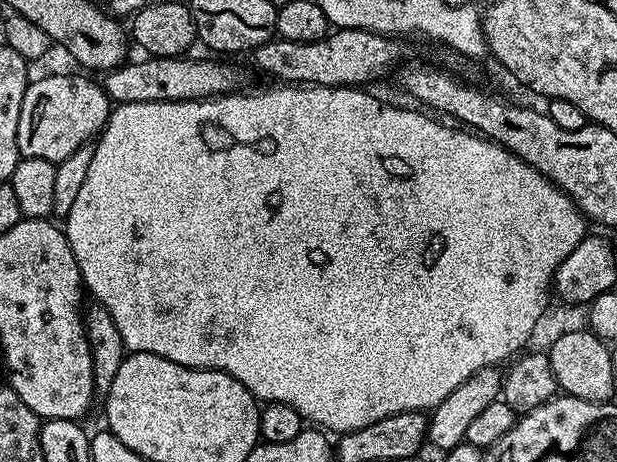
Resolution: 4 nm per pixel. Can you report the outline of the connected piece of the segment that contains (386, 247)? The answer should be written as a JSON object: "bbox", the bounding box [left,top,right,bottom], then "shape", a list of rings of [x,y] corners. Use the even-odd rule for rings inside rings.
{"bbox":[65,83,588,435],"shape":[[[279,83],[279,84],[276,84],[276,85],[275,85],[275,86],[274,86],[274,87],[275,87],[275,88],[276,88],[276,89],[263,89],[263,90],[261,90],[261,91],[260,91],[260,93],[243,93],[243,92],[244,92],[244,91],[236,91],[236,92],[233,92],[233,93],[224,93],[224,94],[223,94],[223,96],[222,96],[222,97],[209,97],[209,98],[207,98],[207,100],[206,100],[206,102],[205,102],[205,103],[156,103],[156,104],[154,104],[154,105],[138,105],[138,104],[137,104],[137,103],[125,103],[125,104],[124,104],[124,105],[120,105],[120,104],[116,104],[116,105],[115,105],[115,106],[114,106],[114,108],[112,108],[112,110],[111,110],[111,117],[110,117],[110,119],[108,119],[108,121],[107,121],[107,125],[106,125],[106,127],[104,127],[104,128],[103,128],[103,132],[102,132],[102,133],[100,133],[100,134],[99,134],[99,136],[98,136],[98,138],[97,138],[97,140],[96,140],[96,141],[95,141],[95,142],[94,142],[94,147],[95,147],[95,150],[94,150],[94,151],[93,151],[93,163],[89,163],[89,172],[88,172],[88,173],[87,173],[87,174],[86,174],[86,176],[85,176],[85,183],[83,183],[83,184],[82,184],[82,186],[81,186],[81,191],[79,191],[79,192],[78,192],[78,196],[77,196],[77,198],[75,198],[75,200],[74,200],[74,201],[73,201],[73,207],[72,207],[72,210],[71,210],[71,211],[69,211],[69,212],[68,212],[68,213],[67,213],[67,214],[66,214],[66,216],[65,216],[65,222],[67,222],[67,225],[66,225],[66,224],[65,224],[65,232],[66,232],[66,234],[67,234],[67,242],[68,242],[68,243],[69,243],[69,247],[70,247],[70,248],[71,248],[71,250],[72,250],[72,251],[73,251],[73,255],[74,255],[74,256],[75,256],[75,258],[76,258],[76,259],[77,259],[77,267],[78,267],[78,268],[79,268],[79,270],[80,270],[80,271],[81,271],[81,275],[82,275],[82,276],[83,276],[83,283],[84,283],[84,286],[85,286],[85,289],[86,289],[86,292],[87,292],[87,293],[88,293],[88,294],[90,294],[90,296],[91,296],[91,293],[92,293],[92,295],[93,295],[93,296],[95,296],[95,297],[92,297],[92,298],[94,298],[94,300],[95,300],[95,301],[96,301],[96,302],[98,302],[98,304],[100,304],[100,305],[103,305],[103,306],[104,306],[104,307],[105,307],[105,311],[109,311],[109,315],[113,315],[113,323],[114,323],[114,324],[115,324],[115,328],[114,328],[114,332],[115,332],[115,333],[116,333],[116,334],[117,334],[117,336],[118,336],[118,338],[119,338],[119,340],[120,340],[120,341],[122,341],[122,343],[123,343],[123,347],[124,347],[124,350],[126,350],[126,352],[127,352],[127,353],[152,353],[152,354],[153,354],[153,355],[161,355],[161,356],[162,356],[162,357],[164,357],[164,358],[165,358],[165,359],[169,359],[169,360],[170,360],[170,361],[172,361],[172,362],[173,362],[173,363],[181,363],[181,364],[182,364],[182,365],[184,365],[184,366],[185,366],[185,367],[189,367],[189,368],[190,368],[190,369],[216,369],[216,370],[217,370],[217,371],[221,371],[221,372],[222,372],[222,373],[228,373],[228,374],[229,374],[229,375],[230,375],[230,376],[231,376],[231,377],[232,377],[232,378],[233,378],[233,379],[237,379],[237,380],[238,380],[238,381],[240,381],[240,382],[241,382],[241,384],[243,384],[243,386],[245,386],[245,387],[246,387],[246,389],[247,389],[247,390],[248,390],[248,391],[250,391],[250,393],[251,393],[251,394],[252,394],[252,395],[253,395],[253,396],[254,396],[254,397],[255,397],[255,399],[256,399],[256,401],[258,401],[258,402],[260,402],[260,403],[270,403],[270,402],[272,402],[272,401],[276,401],[276,402],[277,402],[277,403],[285,403],[285,404],[286,404],[286,405],[288,405],[288,406],[289,406],[289,407],[293,407],[293,411],[297,411],[297,412],[298,412],[298,413],[299,413],[299,414],[301,414],[301,416],[303,416],[303,420],[304,420],[304,422],[307,422],[307,423],[310,423],[310,424],[311,424],[311,425],[312,425],[312,426],[315,426],[315,427],[318,427],[318,428],[319,428],[319,429],[320,429],[320,430],[323,430],[323,431],[326,431],[326,432],[327,432],[327,433],[328,433],[328,434],[331,434],[331,435],[342,435],[342,434],[344,434],[344,433],[348,433],[348,432],[349,432],[349,431],[357,431],[357,430],[358,430],[358,429],[360,429],[360,428],[361,428],[361,427],[369,427],[369,423],[377,423],[377,419],[385,419],[385,418],[386,418],[386,417],[388,417],[388,416],[389,416],[389,415],[397,415],[397,414],[398,414],[398,413],[400,413],[400,412],[401,412],[401,411],[430,411],[430,410],[433,410],[433,409],[435,409],[435,408],[437,408],[437,406],[438,406],[438,405],[439,405],[439,404],[440,404],[440,403],[441,403],[441,399],[445,399],[445,395],[450,395],[450,393],[451,393],[451,392],[452,392],[452,391],[457,391],[457,387],[461,387],[461,383],[465,383],[465,379],[469,379],[469,378],[470,378],[470,377],[471,377],[471,376],[472,376],[472,375],[474,375],[474,374],[475,374],[475,373],[476,373],[476,372],[477,372],[477,371],[481,371],[481,370],[482,370],[482,369],[484,369],[484,368],[485,368],[485,367],[489,367],[489,366],[490,366],[490,365],[494,365],[494,366],[496,366],[496,367],[499,367],[499,366],[502,366],[502,365],[503,365],[503,364],[504,364],[504,363],[507,363],[507,362],[510,362],[510,361],[511,361],[511,360],[512,360],[512,358],[514,358],[514,357],[515,357],[515,356],[516,356],[516,354],[518,354],[518,353],[519,353],[519,352],[520,352],[520,350],[522,350],[522,349],[523,349],[523,348],[524,348],[524,346],[523,346],[523,347],[522,347],[522,345],[523,345],[523,344],[525,344],[525,343],[526,343],[526,341],[527,341],[527,340],[529,340],[529,339],[530,339],[530,337],[531,337],[531,336],[533,336],[533,335],[534,335],[534,333],[535,333],[535,328],[537,328],[537,327],[538,327],[538,325],[539,325],[539,320],[541,320],[541,319],[542,319],[542,317],[543,317],[543,312],[545,312],[545,311],[546,311],[546,309],[547,309],[547,293],[548,293],[548,297],[549,297],[549,294],[550,294],[550,293],[551,293],[551,292],[552,292],[552,289],[553,289],[553,278],[554,278],[554,275],[555,275],[555,272],[556,272],[556,271],[557,271],[557,267],[558,267],[558,266],[559,266],[559,264],[560,264],[560,263],[561,263],[561,262],[562,262],[562,261],[563,261],[563,260],[564,260],[564,259],[565,259],[565,255],[569,255],[569,251],[573,251],[573,247],[577,247],[577,243],[581,243],[581,239],[582,239],[582,238],[583,238],[583,237],[584,237],[584,235],[585,235],[585,234],[586,234],[586,233],[587,233],[587,232],[588,232],[588,229],[587,229],[587,225],[588,225],[588,222],[587,222],[587,221],[586,221],[586,220],[585,220],[585,218],[584,218],[584,216],[583,216],[583,214],[582,214],[582,213],[580,213],[580,211],[579,211],[579,209],[578,209],[578,208],[577,208],[577,207],[576,207],[576,205],[574,205],[574,203],[572,203],[572,202],[571,202],[571,198],[570,198],[570,197],[568,197],[568,196],[567,196],[567,194],[565,194],[565,193],[563,193],[563,192],[562,192],[562,190],[560,190],[560,189],[558,189],[558,187],[557,187],[557,186],[555,186],[555,184],[554,184],[554,183],[552,183],[552,181],[551,181],[551,180],[550,180],[550,179],[549,179],[549,178],[548,178],[548,177],[546,177],[546,176],[545,176],[545,175],[541,175],[541,174],[540,174],[540,173],[538,173],[538,172],[537,172],[537,170],[535,170],[535,169],[534,169],[534,168],[533,168],[533,167],[529,167],[529,163],[525,163],[525,162],[524,162],[524,161],[522,161],[522,159],[521,159],[521,158],[520,158],[520,157],[518,157],[518,156],[517,156],[517,155],[513,155],[513,154],[512,154],[512,153],[511,153],[511,152],[510,152],[510,151],[508,151],[508,150],[507,150],[507,149],[506,149],[506,148],[505,148],[505,147],[501,147],[501,146],[500,146],[500,145],[498,145],[498,144],[497,144],[497,143],[496,143],[496,142],[495,142],[495,141],[492,141],[492,140],[490,140],[490,139],[488,139],[488,138],[486,138],[486,137],[484,137],[484,136],[482,136],[482,135],[476,135],[476,134],[475,134],[475,133],[474,133],[474,132],[471,132],[471,131],[468,131],[468,130],[467,130],[467,129],[466,129],[466,128],[463,128],[463,127],[456,127],[456,126],[455,126],[455,125],[454,125],[454,124],[451,124],[451,123],[444,123],[444,122],[443,122],[443,121],[442,121],[442,120],[439,120],[439,119],[436,119],[436,118],[435,118],[435,117],[434,117],[434,116],[431,116],[431,115],[428,115],[428,114],[427,114],[427,113],[426,113],[426,112],[423,112],[423,111],[420,111],[420,110],[419,110],[419,109],[418,109],[418,108],[415,108],[415,109],[416,109],[416,110],[415,110],[415,109],[402,109],[402,107],[401,107],[401,106],[399,106],[399,105],[390,105],[390,103],[389,103],[389,102],[387,102],[387,101],[382,101],[382,99],[381,99],[381,98],[379,98],[379,97],[374,97],[374,95],[373,95],[373,94],[371,94],[371,93],[366,93],[366,92],[367,92],[367,91],[368,91],[368,90],[367,90],[367,89],[366,89],[366,88],[363,88],[363,87],[332,87],[332,86],[330,86],[330,85],[304,85],[304,86],[302,86],[302,87],[300,87],[300,86],[299,86],[299,85],[298,85],[298,84],[295,84],[295,83]]]}

